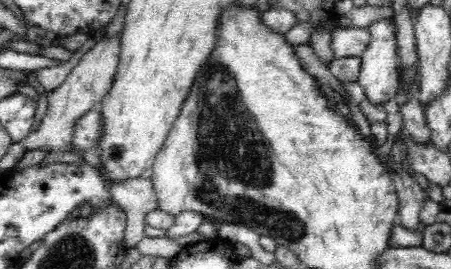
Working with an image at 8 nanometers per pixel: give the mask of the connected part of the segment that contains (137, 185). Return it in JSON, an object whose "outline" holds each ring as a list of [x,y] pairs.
{"outline":[[[146,172],[140,178],[124,183],[110,184],[112,197],[128,217],[124,234],[124,248],[134,248],[142,238],[146,226],[146,215],[156,210],[156,193],[152,187],[152,176]]]}

